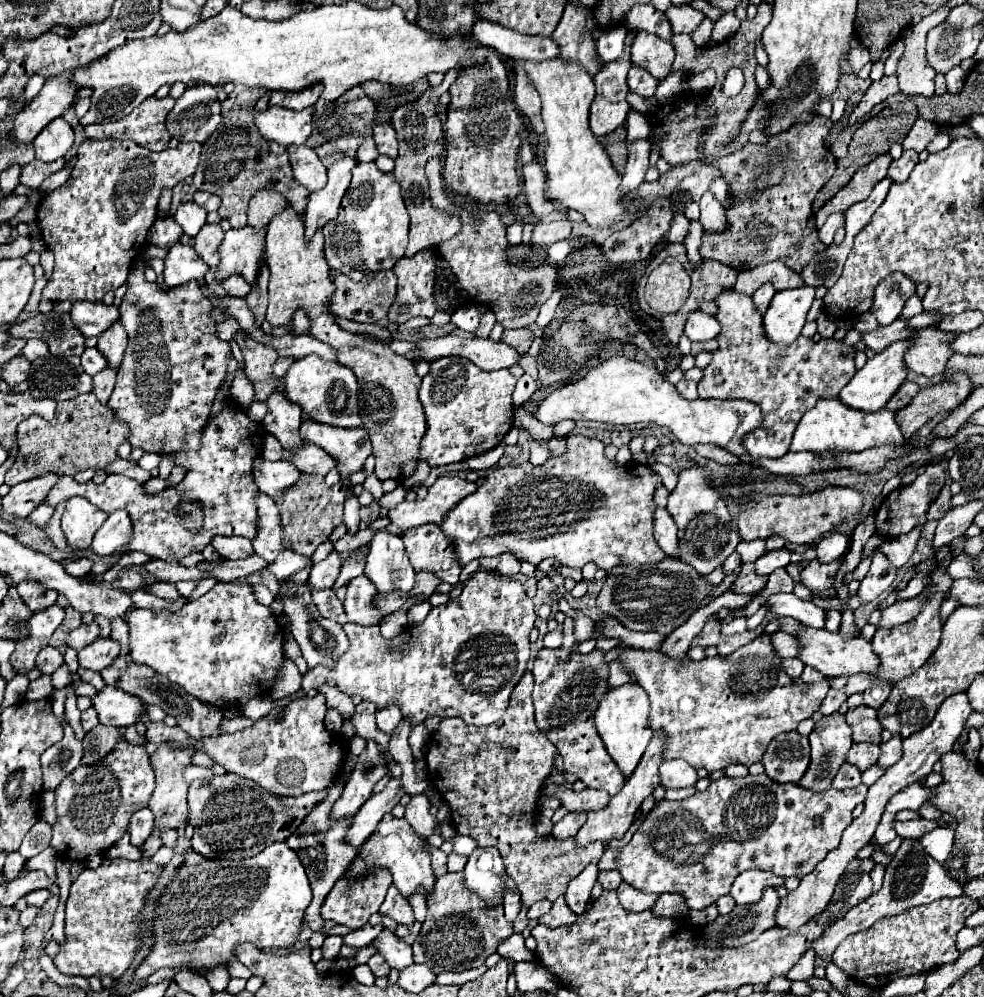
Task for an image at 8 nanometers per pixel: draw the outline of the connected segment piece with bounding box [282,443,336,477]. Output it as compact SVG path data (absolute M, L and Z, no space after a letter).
M306 443L306 445L304 445L302 449L298 449L294 455L284 449L282 459L292 461L302 473L316 473L316 475L322 475L322 477L324 477L330 469L336 467L336 463L332 461L332 457L330 457L326 451L322 451L322 449L318 449L316 445L312 445L312 443Z

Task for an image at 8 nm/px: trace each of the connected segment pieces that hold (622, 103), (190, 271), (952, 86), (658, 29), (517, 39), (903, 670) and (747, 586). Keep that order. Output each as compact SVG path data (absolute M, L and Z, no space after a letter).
M626 39L626 53L622 59L606 63L604 69L594 77L596 83L596 99L590 105L590 129L596 137L612 133L616 127L624 125L630 105L626 101L628 85L626 75L630 69L630 45Z
M172 245L168 251L168 257L164 259L164 281L168 287L178 287L192 279L202 279L210 267L198 257L198 253L188 245Z
M956 67L954 71L950 71L950 73L946 75L948 93L952 93L952 95L960 93L960 91L962 91L962 87L964 87L964 79L966 79L966 73L964 73L960 67Z
M634 5L628 11L624 27L628 27L630 31L636 29L636 31L654 33L658 37L666 37L666 41L670 41L674 35L674 31L670 29L670 23L666 21L666 15L654 9L652 5Z
M476 21L472 27L472 35L482 45L492 47L512 59L544 61L544 59L554 59L560 53L558 43L552 41L550 37L522 35L502 25L494 25L490 21Z
M936 565L936 569L930 573L930 583L926 585L926 593L928 593L926 605L922 607L918 617L910 619L904 625L892 627L892 629L878 629L876 631L876 635L872 639L872 649L882 659L880 675L878 675L878 679L882 683L898 683L900 679L912 675L916 669L920 669L930 659L934 649L940 645L940 635L942 635L940 605L942 605L946 593L950 591L950 585L952 585L952 577L946 575L946 567Z
M748 573L748 575L740 575L734 583L732 583L732 591L736 593L744 593L744 595L758 595L768 583L768 575L758 575L758 573Z

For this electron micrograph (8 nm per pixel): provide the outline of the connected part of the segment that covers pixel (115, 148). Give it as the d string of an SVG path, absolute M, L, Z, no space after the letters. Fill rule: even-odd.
M82 141L78 147L78 163L70 179L44 195L38 205L38 227L46 247L54 253L54 273L42 295L50 301L102 301L108 291L116 291L128 277L134 257L146 247L146 237L156 221L156 205L162 189L172 189L196 171L200 159L200 143L180 143L176 149L148 151L134 141Z

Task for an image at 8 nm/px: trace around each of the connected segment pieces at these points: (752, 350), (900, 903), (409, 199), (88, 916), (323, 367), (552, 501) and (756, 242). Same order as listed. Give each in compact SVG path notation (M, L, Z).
M724 289L716 297L716 305L718 305L716 319L722 325L722 333L718 337L720 349L714 351L710 365L704 369L704 377L698 383L698 395L702 399L746 399L746 401L760 405L762 415L764 415L764 425L760 431L754 431L744 437L744 447L748 449L748 453L752 457L770 457L770 459L782 457L790 449L792 435L794 435L796 425L802 419L802 415L808 409L812 409L812 405L820 397L836 397L840 393L840 389L852 379L852 375L856 373L854 349L836 339L814 341L814 339L806 339L802 335L790 345L774 345L772 341L768 341L768 337L762 329L762 315L754 307L752 297Z
M904 839L900 849L898 849L898 853L894 855L894 861L886 867L886 877L884 877L882 889L878 893L874 893L870 899L866 899L860 905L856 905L852 911L848 911L846 917L842 917L836 923L832 923L824 931L824 935L818 937L818 941L814 941L812 949L816 951L818 957L828 959L828 957L832 957L836 945L842 939L846 939L852 933L858 933L858 931L864 931L864 929L872 927L882 917L896 915L896 913L908 911L908 909L918 907L918 905L926 905L926 903L932 903L936 899L942 899L942 897L960 897L960 895L962 895L962 885L958 881L954 881L946 873L946 869L922 849L920 841Z
M448 71L446 79L440 87L426 91L418 101L400 105L392 115L392 127L396 129L398 143L400 143L400 155L396 159L394 177L402 187L402 197L404 197L406 209L410 213L410 243L406 247L406 257L414 257L422 249L436 247L460 231L460 217L458 215L444 215L442 211L436 211L432 207L430 197L428 197L428 181L424 175L424 165L428 163L428 159L438 157L446 147L442 121L436 113L436 103L440 99L440 93L448 91L448 87L456 81L456 77L458 77L458 71Z
M150 835L140 847L142 857L138 861L128 859L102 859L98 869L84 869L72 883L70 897L66 901L66 941L60 945L54 965L64 975L78 977L112 977L120 979L132 965L136 951L140 949L140 913L146 903L148 891L156 885L162 865L152 863L150 857L162 847L160 837Z
M308 355L290 365L284 383L286 397L302 407L302 417L334 427L362 427L362 419L358 415L358 383L356 375L348 367L342 367L336 361L322 361L318 355Z
M568 435L566 441L568 451L562 457L548 459L540 467L534 467L532 463L520 463L492 469L478 491L462 499L444 517L440 529L446 535L454 537L456 555L462 567L468 565L472 559L512 553L520 561L528 561L532 565L538 565L542 559L548 557L556 557L566 567L580 569L586 563L596 563L598 569L604 569L610 575L612 569L620 565L640 567L644 563L658 563L666 557L652 533L656 509L654 491L658 485L662 485L660 475L654 473L650 465L618 465L616 461L606 459L604 445L598 439Z
M816 113L810 123L798 123L782 133L776 133L770 137L766 145L750 143L744 149L718 159L724 179L732 185L732 195L736 197L736 203L726 209L726 215L730 221L728 231L722 235L706 233L702 237L700 253L704 259L726 263L738 271L754 269L768 261L784 261L790 269L800 273L816 253L824 251L824 245L818 239L818 231L814 223L812 201L816 193L822 189L822 185L828 183L836 171L836 159L824 147L824 137L828 135L830 127L832 127L832 121Z

